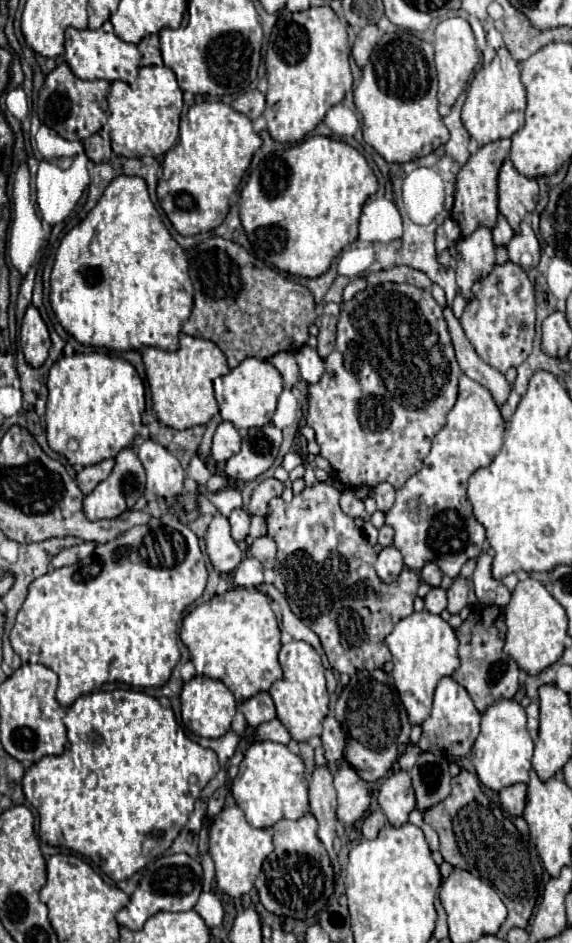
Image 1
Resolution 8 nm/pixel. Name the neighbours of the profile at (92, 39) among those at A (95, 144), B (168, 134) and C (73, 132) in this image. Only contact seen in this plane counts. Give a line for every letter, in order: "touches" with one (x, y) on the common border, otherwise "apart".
A: apart
B: touches (126, 81)
C: touches (84, 79)

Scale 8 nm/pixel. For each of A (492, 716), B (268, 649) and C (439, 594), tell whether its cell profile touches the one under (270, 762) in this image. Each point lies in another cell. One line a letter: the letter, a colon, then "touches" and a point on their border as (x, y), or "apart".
A: apart
B: apart
C: apart

